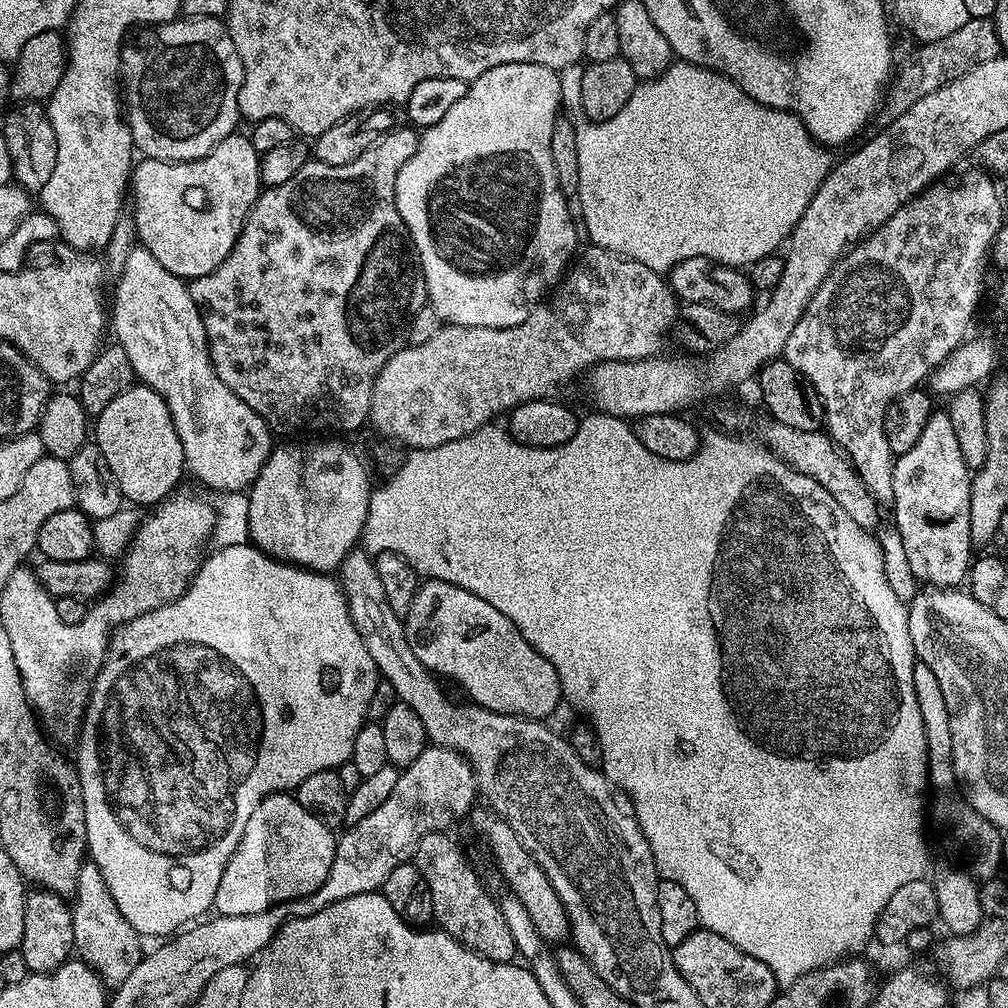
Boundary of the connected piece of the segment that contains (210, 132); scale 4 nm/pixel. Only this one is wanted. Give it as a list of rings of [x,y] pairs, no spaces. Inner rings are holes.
[[[201,16],[195,18],[177,18],[171,20],[169,24],[158,24],[141,32],[144,33],[137,38],[136,44],[132,44],[132,42],[125,43],[124,47],[120,50],[120,63],[124,75],[122,80],[122,100],[126,105],[126,119],[135,151],[141,157],[150,160],[179,162],[202,158],[210,150],[214,150],[214,146],[218,146],[218,142],[222,142],[227,136],[233,135],[237,131],[236,123],[241,123],[242,120],[240,107],[238,106],[238,94],[244,81],[242,58],[238,58],[238,50],[230,38],[225,21],[214,16],[210,18],[202,18]]]

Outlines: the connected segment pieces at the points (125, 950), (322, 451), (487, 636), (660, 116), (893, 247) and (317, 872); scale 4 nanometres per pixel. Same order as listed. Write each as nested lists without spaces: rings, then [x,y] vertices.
[[[93,870],[84,873],[80,886],[80,902],[75,905],[71,917],[75,959],[85,971],[95,977],[103,991],[105,988],[108,994],[116,993],[131,978],[140,964],[142,940],[134,930],[130,930],[130,926],[126,926],[126,922],[122,922],[118,910],[114,910],[114,902],[110,902],[110,894],[106,892],[106,886]]]
[[[324,438],[321,444],[284,444],[273,447],[268,460],[260,471],[258,486],[248,497],[249,536],[247,547],[288,571],[297,572],[312,579],[331,581],[342,554],[365,531],[370,516],[368,484],[370,473],[364,461],[344,444]]]
[[[433,576],[423,577],[417,583],[414,598],[410,600],[410,606],[402,618],[402,623],[406,634],[406,642],[410,642],[410,650],[414,650],[414,658],[418,658],[418,662],[422,662],[422,666],[426,666],[426,670],[430,670],[449,685],[455,686],[457,684],[461,688],[459,691],[478,706],[482,706],[494,714],[510,714],[514,718],[537,722],[547,721],[547,716],[554,715],[556,707],[561,707],[562,697],[558,674],[554,674],[554,670],[550,670],[550,666],[546,666],[546,662],[542,662],[542,658],[538,658],[538,654],[534,654],[534,650],[530,650],[530,646],[526,646],[526,638],[522,638],[522,634],[518,634],[518,626],[514,626],[514,622],[510,622],[510,618],[506,618],[506,614],[498,614],[498,610],[494,610],[488,604],[470,598],[470,594],[462,594],[462,590],[458,590],[458,586],[454,586],[454,582],[446,582],[442,578],[434,578]]]
[[[673,62],[661,76],[655,80],[645,80],[637,83],[634,94],[630,94],[630,102],[626,102],[626,106],[622,106],[622,110],[618,110],[618,114],[614,114],[608,120],[599,122],[582,122],[576,124],[576,137],[578,138],[578,203],[580,203],[580,212],[582,223],[588,231],[588,240],[597,248],[604,248],[607,252],[615,252],[617,256],[625,256],[634,262],[642,262],[642,266],[650,266],[650,270],[667,274],[671,272],[672,267],[678,262],[682,262],[686,258],[706,258],[714,260],[718,264],[726,264],[729,266],[751,266],[754,262],[758,262],[758,258],[766,258],[773,255],[777,251],[776,248],[785,243],[791,237],[794,226],[798,222],[798,218],[802,218],[802,214],[806,210],[808,203],[814,198],[814,194],[818,190],[818,186],[822,186],[824,179],[828,177],[830,169],[833,167],[834,160],[827,156],[829,153],[825,151],[821,145],[817,144],[811,136],[808,135],[806,126],[791,112],[780,112],[777,108],[767,108],[765,104],[758,103],[754,98],[750,98],[745,92],[736,85],[733,80],[727,76],[714,72],[710,68],[699,68],[696,64],[686,64],[683,62]]]
[[[972,180],[968,184],[968,192],[964,188],[947,188],[944,182],[933,183],[920,195],[913,196],[907,204],[903,204],[885,224],[868,233],[859,244],[852,245],[841,256],[831,274],[824,279],[822,286],[814,294],[814,298],[810,298],[802,318],[798,318],[798,326],[794,326],[794,334],[790,334],[790,342],[786,342],[783,359],[787,360],[797,374],[806,381],[807,387],[819,396],[821,406],[824,408],[823,427],[826,429],[828,439],[840,449],[848,463],[864,478],[872,482],[892,480],[894,457],[890,450],[890,442],[886,442],[884,433],[886,410],[902,394],[911,392],[913,388],[921,387],[936,371],[936,368],[960,344],[964,343],[969,335],[968,327],[971,326],[972,319],[976,316],[976,307],[980,304],[980,283],[984,280],[984,263],[986,265],[989,263],[992,243],[1005,220],[1004,208],[1000,205],[1000,196],[990,181]]]
[[[279,792],[270,794],[257,808],[247,813],[248,821],[240,832],[240,841],[235,841],[230,862],[226,862],[226,870],[222,870],[222,878],[218,882],[215,903],[229,913],[252,913],[266,911],[275,904],[290,902],[292,899],[308,898],[326,884],[329,873],[336,861],[341,833],[337,825],[326,822],[312,810],[295,792]]]

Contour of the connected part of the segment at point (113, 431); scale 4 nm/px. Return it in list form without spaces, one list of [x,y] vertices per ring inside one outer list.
[[[133,386],[113,398],[106,410],[102,410],[95,417],[94,442],[102,450],[102,458],[106,458],[106,466],[110,466],[114,474],[114,482],[118,482],[121,497],[129,505],[139,506],[144,510],[151,504],[163,505],[164,500],[181,487],[180,475],[185,475],[186,472],[182,442],[178,438],[178,430],[166,402],[154,390]]]

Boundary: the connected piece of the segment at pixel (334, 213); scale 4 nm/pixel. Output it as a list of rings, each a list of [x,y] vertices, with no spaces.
[[[397,127],[388,135],[381,138],[366,154],[354,158],[354,162],[346,162],[346,166],[326,166],[316,159],[309,159],[307,164],[290,178],[290,182],[282,182],[282,186],[264,188],[256,204],[248,215],[248,221],[240,232],[234,250],[210,274],[198,277],[188,284],[190,298],[200,311],[200,317],[208,339],[208,356],[212,359],[218,378],[250,410],[254,410],[272,429],[273,433],[280,432],[324,432],[320,434],[336,434],[332,432],[356,432],[363,424],[367,425],[372,411],[372,395],[378,374],[394,354],[398,354],[408,344],[408,328],[412,324],[412,316],[425,307],[428,299],[424,272],[420,269],[420,257],[416,255],[416,247],[408,233],[408,228],[402,222],[402,214],[396,209],[396,183],[398,170],[406,166],[406,162],[418,150],[420,141],[417,129]]]

